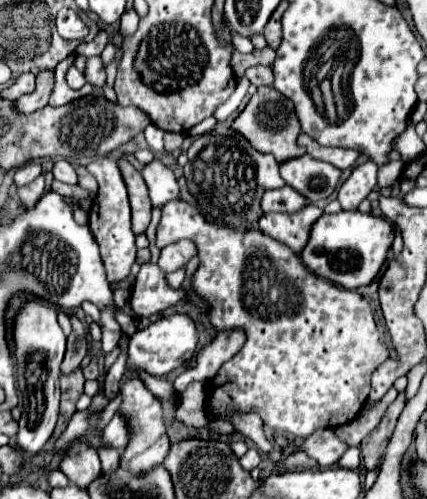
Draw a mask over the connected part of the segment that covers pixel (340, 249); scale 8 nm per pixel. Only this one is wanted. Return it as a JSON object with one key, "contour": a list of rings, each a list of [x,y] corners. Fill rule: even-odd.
{"contour":[[[339,211],[333,215],[323,213],[309,233],[307,245],[301,249],[299,257],[303,263],[319,277],[337,283],[347,289],[357,289],[369,285],[379,273],[381,265],[387,261],[387,251],[393,243],[391,223],[371,213],[361,211]]]}

